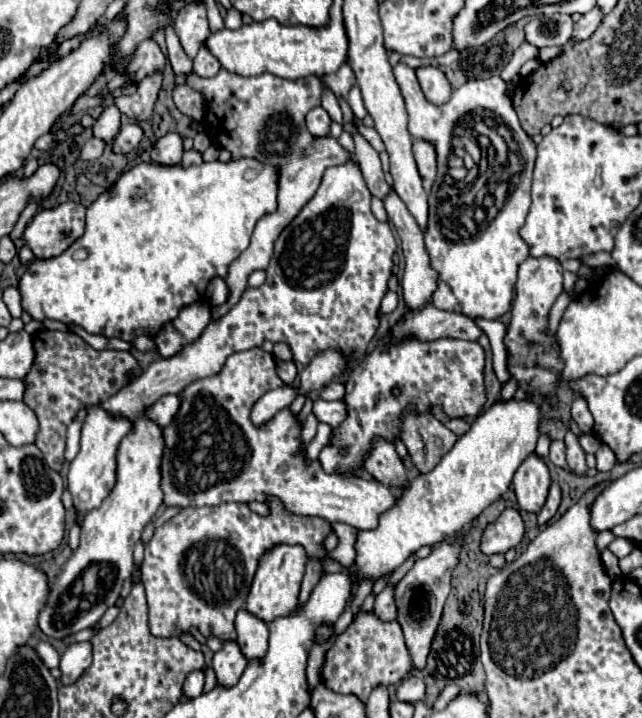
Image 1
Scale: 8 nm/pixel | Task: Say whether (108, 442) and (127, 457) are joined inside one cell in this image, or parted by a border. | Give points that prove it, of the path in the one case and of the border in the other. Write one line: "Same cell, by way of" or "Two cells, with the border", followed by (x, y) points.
Two cells, with the border (82, 523), (86, 514), (94, 510), (94, 508), (98, 508), (115, 486), (117, 449), (121, 441), (133, 431), (133, 421)

